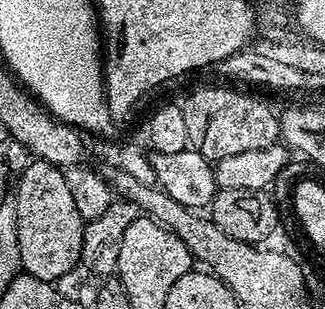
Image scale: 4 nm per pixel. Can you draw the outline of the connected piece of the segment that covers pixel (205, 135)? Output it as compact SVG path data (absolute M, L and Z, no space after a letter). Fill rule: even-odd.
M200 86L185 102L186 136L189 147L209 160L238 156L238 152L254 152L254 148L277 145L280 138L280 120L260 98L227 90L224 86Z

